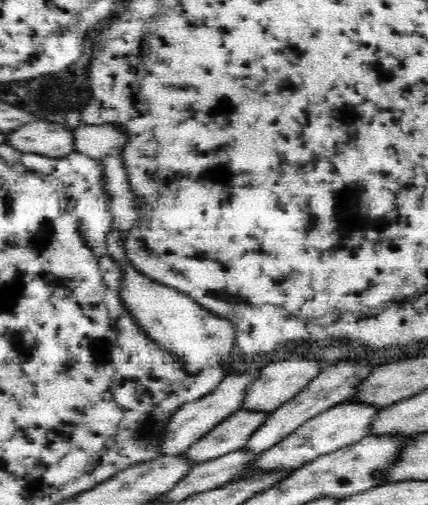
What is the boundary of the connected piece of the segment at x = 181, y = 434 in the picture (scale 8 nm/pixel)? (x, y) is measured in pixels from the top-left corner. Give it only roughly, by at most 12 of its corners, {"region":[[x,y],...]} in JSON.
{"region":[[236,372],[169,418],[160,454],[181,454],[239,411],[252,372]]}

